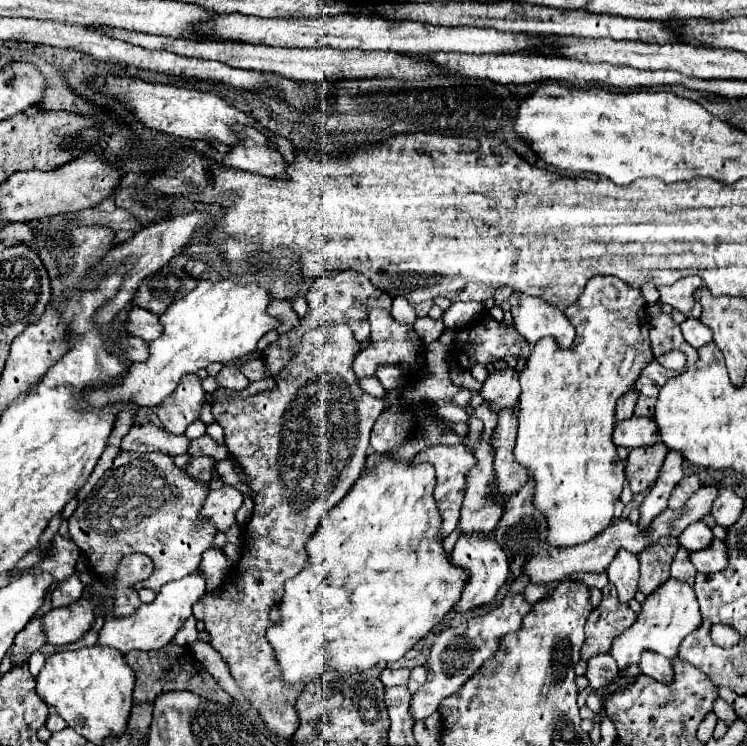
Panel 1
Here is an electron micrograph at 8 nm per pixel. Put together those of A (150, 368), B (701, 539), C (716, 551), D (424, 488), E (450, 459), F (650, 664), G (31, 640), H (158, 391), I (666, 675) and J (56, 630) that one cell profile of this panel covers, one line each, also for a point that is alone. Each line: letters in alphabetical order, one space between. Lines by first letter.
A H
B
C
D
E
F I
G
J

